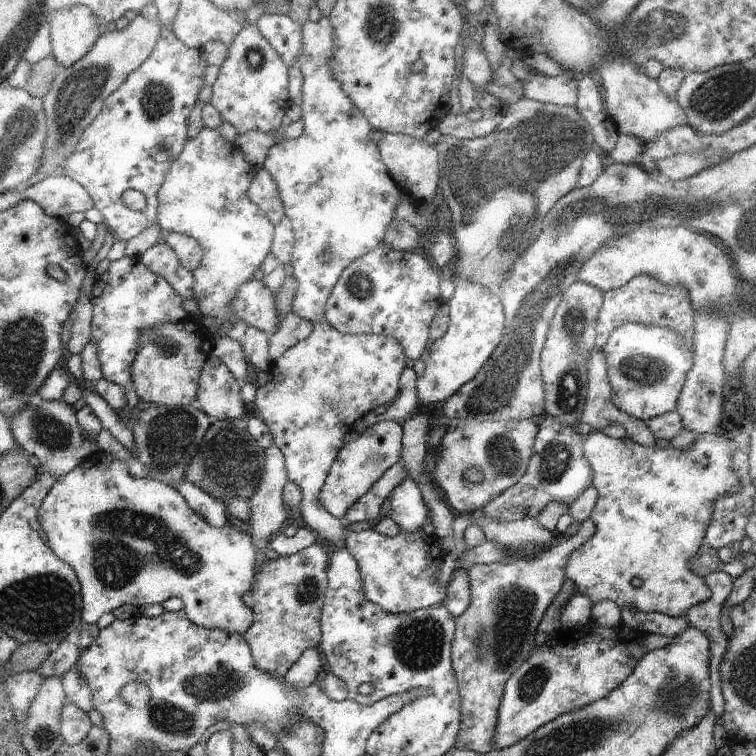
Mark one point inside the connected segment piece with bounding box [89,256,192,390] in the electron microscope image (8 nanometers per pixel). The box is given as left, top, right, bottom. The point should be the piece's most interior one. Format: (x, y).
(127, 298)

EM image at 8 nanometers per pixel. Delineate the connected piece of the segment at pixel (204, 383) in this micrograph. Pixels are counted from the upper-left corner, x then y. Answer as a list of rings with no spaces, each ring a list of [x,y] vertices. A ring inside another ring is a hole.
[[[211,354],[204,363],[195,406],[218,421],[239,419],[250,412],[241,397],[241,383]]]

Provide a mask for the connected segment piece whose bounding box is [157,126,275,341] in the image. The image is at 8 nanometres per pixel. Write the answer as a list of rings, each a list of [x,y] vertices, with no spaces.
[[[204,128],[198,136],[188,139],[180,156],[171,164],[166,173],[158,197],[157,223],[161,228],[173,233],[195,238],[203,250],[203,257],[192,271],[195,278],[193,286],[193,299],[199,306],[200,314],[216,320],[221,326],[220,337],[239,340],[248,325],[240,320],[234,313],[231,302],[234,300],[238,289],[248,281],[254,280],[254,272],[261,268],[268,253],[271,252],[275,226],[268,217],[256,206],[247,195],[256,171],[245,159],[245,154],[235,143],[228,143],[218,132],[218,129]]]

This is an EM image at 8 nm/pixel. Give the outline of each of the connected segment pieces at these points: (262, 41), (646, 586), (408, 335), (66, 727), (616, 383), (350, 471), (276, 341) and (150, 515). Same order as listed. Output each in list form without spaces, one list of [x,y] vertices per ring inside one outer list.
[[[255,24],[245,25],[228,47],[228,52],[227,59],[219,66],[216,82],[209,90],[211,105],[240,136],[248,131],[274,133],[282,126],[286,109],[292,104],[288,97],[289,68]]]
[[[602,431],[590,432],[585,437],[583,451],[592,467],[592,486],[598,493],[590,515],[596,532],[567,560],[565,575],[574,582],[576,593],[590,598],[594,605],[609,600],[621,610],[631,607],[642,613],[662,612],[684,617],[688,617],[693,606],[707,601],[711,590],[702,577],[688,569],[687,564],[702,548],[716,499],[741,491],[740,481],[731,467],[736,447],[734,441],[714,433],[699,434],[694,448],[680,450],[672,445],[668,448],[647,447],[627,436],[613,439]]]
[[[386,248],[357,258],[342,271],[325,304],[325,319],[336,330],[349,335],[386,335],[395,338],[407,358],[418,360],[428,348],[428,331],[436,308],[442,302],[440,273],[435,266],[408,252],[408,260],[390,258]]]
[[[70,702],[64,705],[61,710],[59,730],[64,743],[70,746],[80,744],[88,736],[88,731],[92,727],[88,713]]]
[[[624,323],[615,328],[602,348],[607,362],[607,375],[611,384],[611,401],[618,410],[641,421],[671,413],[677,409],[683,382],[693,365],[692,350],[683,345],[683,338],[668,327]]]
[[[380,421],[368,427],[356,440],[350,441],[338,451],[328,471],[319,500],[321,505],[341,521],[348,509],[378,482],[378,479],[396,462],[401,462],[403,428],[401,422]]]
[[[292,312],[284,315],[277,331],[269,335],[269,355],[272,361],[280,358],[285,350],[298,343],[307,332],[307,320]]]
[[[98,451],[94,456],[90,455],[83,460],[74,470],[64,476],[59,476],[52,488],[48,491],[46,498],[42,501],[41,507],[37,510],[39,523],[42,525],[47,544],[54,551],[60,560],[63,560],[74,569],[80,584],[82,584],[83,609],[81,612],[82,623],[92,623],[96,625],[98,618],[106,612],[112,612],[123,604],[130,604],[136,608],[145,604],[161,604],[168,598],[180,598],[184,603],[186,616],[198,626],[205,629],[220,629],[228,634],[238,633],[242,635],[252,626],[254,620],[253,610],[246,602],[246,595],[252,588],[254,582],[254,568],[256,568],[256,546],[251,541],[251,536],[246,531],[238,532],[232,529],[231,524],[226,524],[220,528],[210,526],[201,516],[198,516],[188,506],[184,497],[170,485],[150,478],[136,478],[129,472],[128,464],[114,458],[111,454],[100,454]]]

